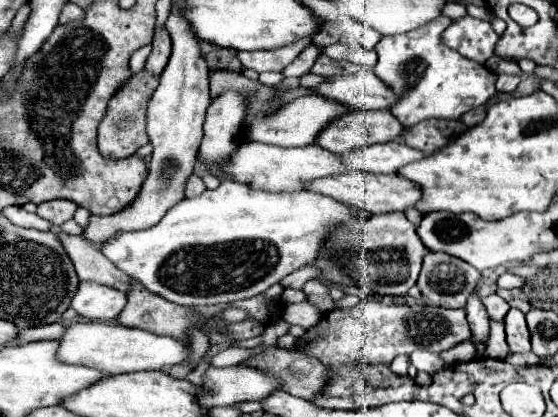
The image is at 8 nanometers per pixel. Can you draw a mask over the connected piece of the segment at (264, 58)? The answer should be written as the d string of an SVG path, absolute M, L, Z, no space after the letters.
M300 38L300 40L292 42L292 44L276 48L276 50L238 52L238 58L240 58L244 68L252 68L256 72L282 72L310 44L312 44L310 38Z

